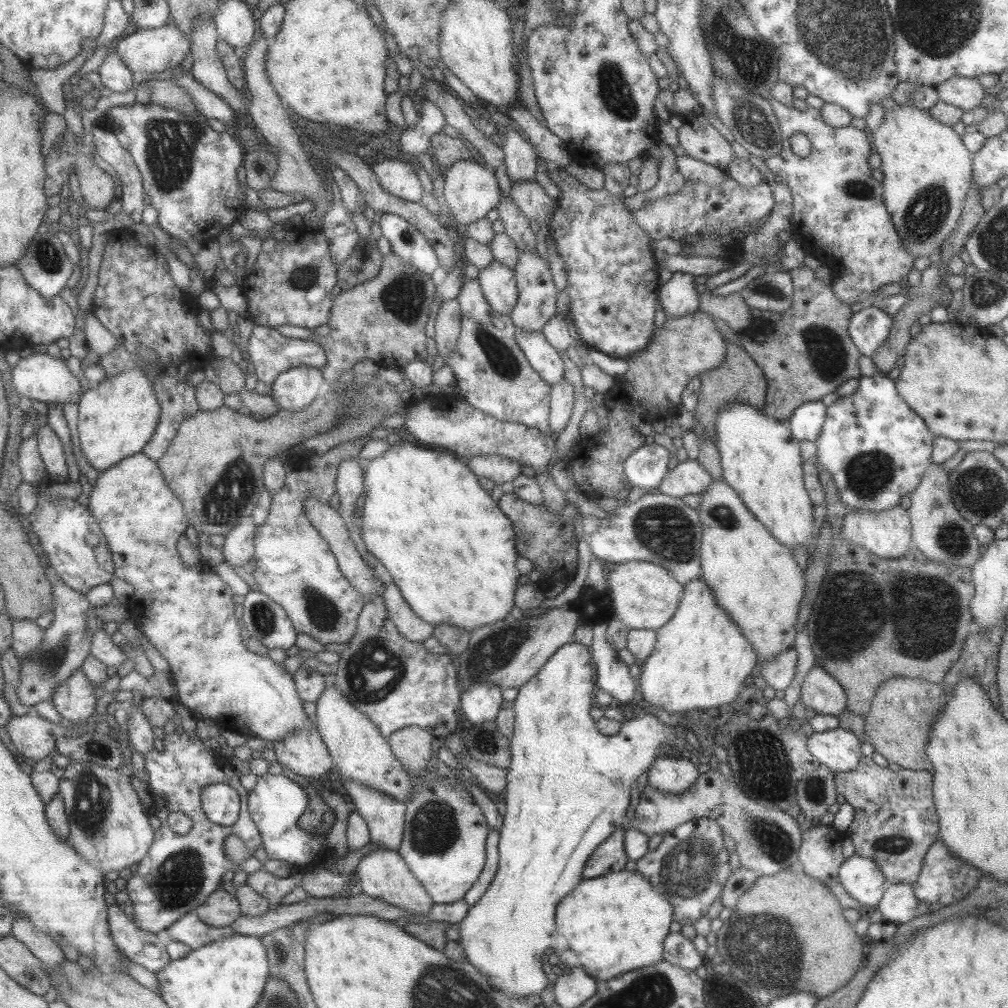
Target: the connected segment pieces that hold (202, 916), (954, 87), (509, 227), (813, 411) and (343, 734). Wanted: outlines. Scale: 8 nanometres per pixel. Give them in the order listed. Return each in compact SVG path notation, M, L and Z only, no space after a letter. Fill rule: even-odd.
M221 887L209 894L196 908L195 914L207 926L230 926L240 916L240 904Z
M951 77L934 86L937 99L963 111L979 107L987 94L974 77Z
M501 192L496 209L498 218L504 225L504 233L514 242L516 249L534 252L537 246L536 234L529 229L529 219L518 209L510 196Z
M804 401L787 420L791 436L799 441L816 442L826 417L826 406L821 401Z
M330 678L316 700L314 721L317 732L342 778L363 784L365 788L373 788L375 792L391 796L397 802L407 803L412 798L411 778L392 753L386 737L366 714L359 712L342 695Z

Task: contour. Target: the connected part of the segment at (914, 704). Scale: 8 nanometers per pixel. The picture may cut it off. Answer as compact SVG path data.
M895 676L882 682L877 687L868 713L863 716L864 731L873 750L881 754L889 763L898 764L901 769L932 772L925 747L929 740L933 721L938 717L938 712L946 703L946 697L947 695L940 684L927 682L917 677Z

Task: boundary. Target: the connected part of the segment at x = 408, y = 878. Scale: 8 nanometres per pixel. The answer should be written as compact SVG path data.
M383 848L370 852L359 861L355 872L358 876L360 892L367 896L377 898L397 908L405 908L409 913L427 913L433 906L426 889L411 874L405 862L399 857L396 851Z

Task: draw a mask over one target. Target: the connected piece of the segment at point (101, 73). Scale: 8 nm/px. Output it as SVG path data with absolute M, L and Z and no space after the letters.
M113 50L102 60L96 74L100 78L100 86L111 92L128 92L133 88L132 72L126 67L118 54Z

